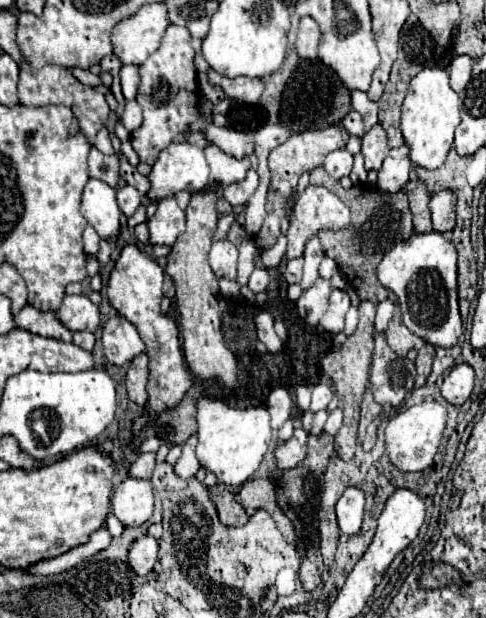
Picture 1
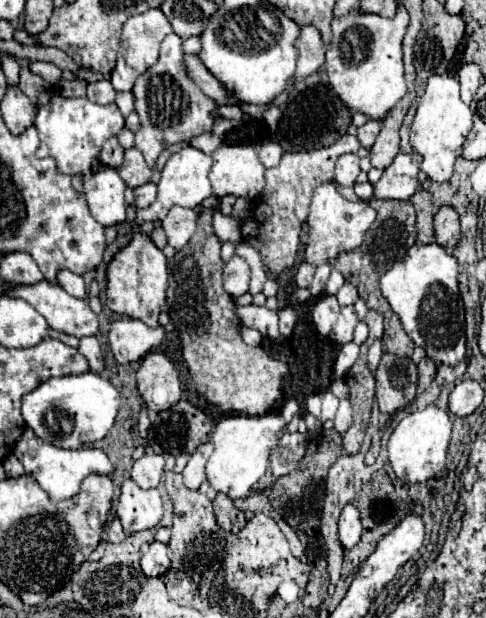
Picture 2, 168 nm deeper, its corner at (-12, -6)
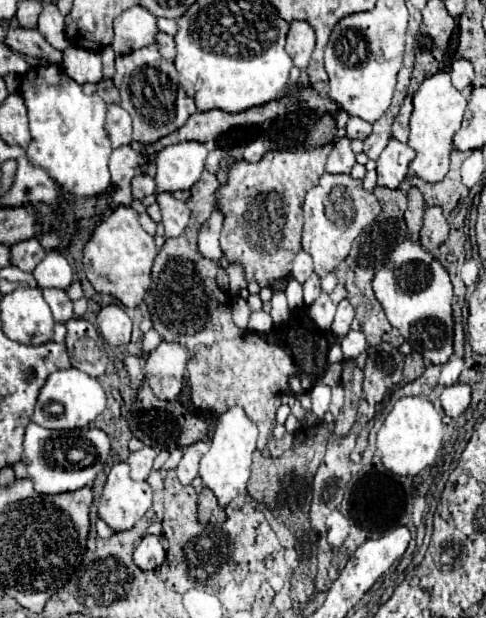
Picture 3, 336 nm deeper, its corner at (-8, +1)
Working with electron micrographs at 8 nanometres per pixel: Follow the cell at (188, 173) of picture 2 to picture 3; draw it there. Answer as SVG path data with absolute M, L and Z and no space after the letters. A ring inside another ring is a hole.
M196 141L164 147L156 157L156 191L188 191L202 175L208 149Z

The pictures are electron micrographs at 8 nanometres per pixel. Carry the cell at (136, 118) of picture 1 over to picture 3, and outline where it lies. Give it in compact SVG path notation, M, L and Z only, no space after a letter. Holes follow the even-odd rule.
M110 103L108 105L108 115L106 115L106 131L112 147L122 147L132 141L132 123L130 115L120 107Z

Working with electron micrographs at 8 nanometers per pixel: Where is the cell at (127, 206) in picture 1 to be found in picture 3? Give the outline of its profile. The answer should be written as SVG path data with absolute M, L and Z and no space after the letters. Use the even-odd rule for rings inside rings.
M146 173L136 175L130 185L132 185L132 197L134 197L134 199L142 199L142 197L146 197L146 195L154 195L154 193L156 193L156 183L154 183L154 179L148 177Z

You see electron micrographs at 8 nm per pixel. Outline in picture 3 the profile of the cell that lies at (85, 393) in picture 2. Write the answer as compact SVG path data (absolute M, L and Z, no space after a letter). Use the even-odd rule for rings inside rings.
M70 367L64 371L56 371L48 377L36 401L32 421L46 429L78 429L88 427L104 411L104 407L106 407L106 395L100 383L90 375Z

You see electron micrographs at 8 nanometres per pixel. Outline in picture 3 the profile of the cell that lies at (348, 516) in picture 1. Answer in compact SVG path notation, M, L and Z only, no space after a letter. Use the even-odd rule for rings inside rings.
M332 511L326 519L326 529L328 529L328 543L332 547L340 547L350 531L350 523L346 521L346 517L340 511Z

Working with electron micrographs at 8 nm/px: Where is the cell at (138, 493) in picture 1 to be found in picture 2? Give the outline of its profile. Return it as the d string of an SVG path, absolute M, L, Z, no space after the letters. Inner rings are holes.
M124 480L116 514L126 534L148 530L162 520L162 498L158 488L140 488L134 480Z

